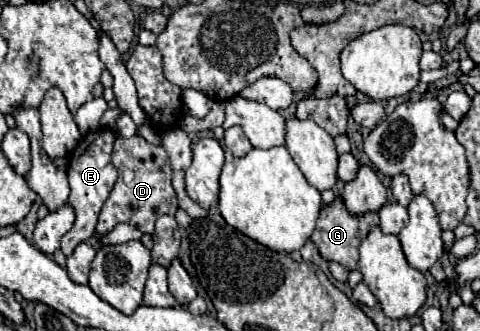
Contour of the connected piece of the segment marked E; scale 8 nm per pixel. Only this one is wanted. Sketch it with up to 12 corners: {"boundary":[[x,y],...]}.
{"boundary":[[114,131],[86,135],[70,155],[70,205],[76,221],[64,255],[94,235],[118,177]]}

